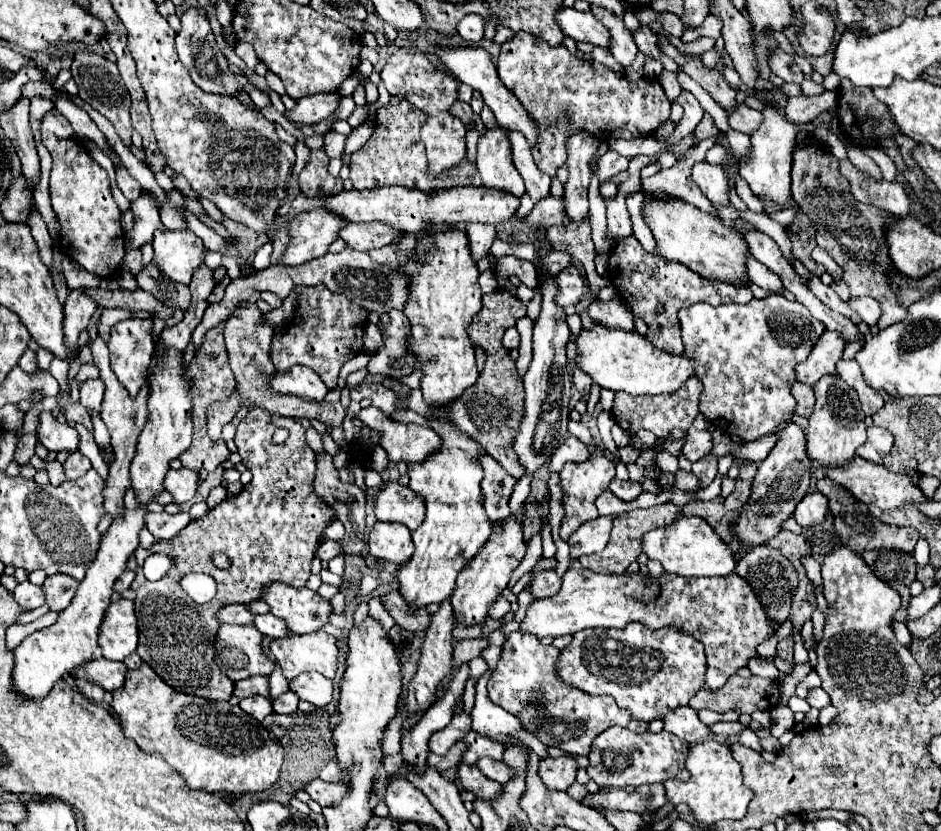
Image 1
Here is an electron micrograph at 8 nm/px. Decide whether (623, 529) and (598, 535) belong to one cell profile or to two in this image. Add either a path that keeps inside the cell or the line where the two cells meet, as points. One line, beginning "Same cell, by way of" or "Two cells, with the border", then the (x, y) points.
Two cells, with the border (578, 559), (583, 555), (590, 555), (601, 552), (608, 545), (615, 517)

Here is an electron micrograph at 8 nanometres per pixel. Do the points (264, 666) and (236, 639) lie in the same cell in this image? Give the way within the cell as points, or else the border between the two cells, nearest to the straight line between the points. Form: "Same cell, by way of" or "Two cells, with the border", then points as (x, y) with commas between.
Same cell, by way of (254, 658)

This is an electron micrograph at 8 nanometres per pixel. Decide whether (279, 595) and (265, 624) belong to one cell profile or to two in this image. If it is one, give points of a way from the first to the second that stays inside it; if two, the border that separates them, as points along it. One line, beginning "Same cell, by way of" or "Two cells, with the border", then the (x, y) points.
Two cells, with the border (270, 613), (274, 616), (277, 616), (278, 618), (281, 618), (284, 622), (286, 622), (286, 626), (288, 627), (289, 632)

